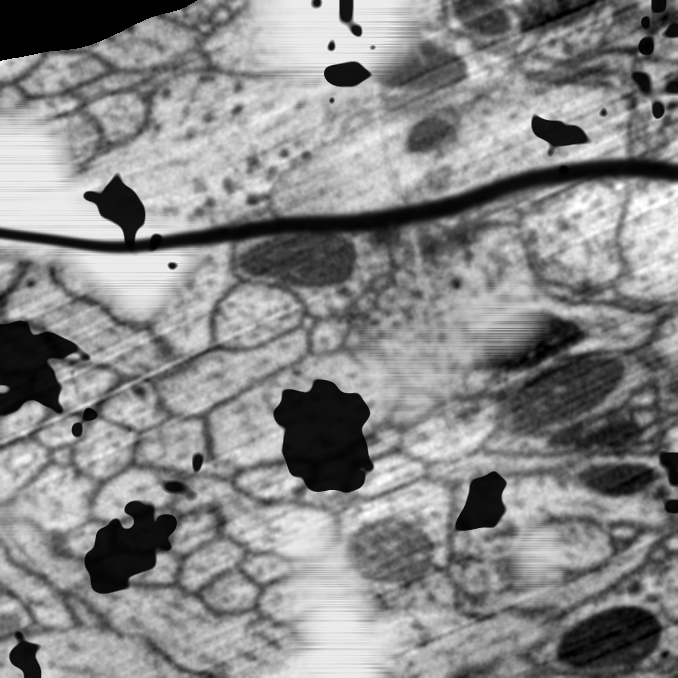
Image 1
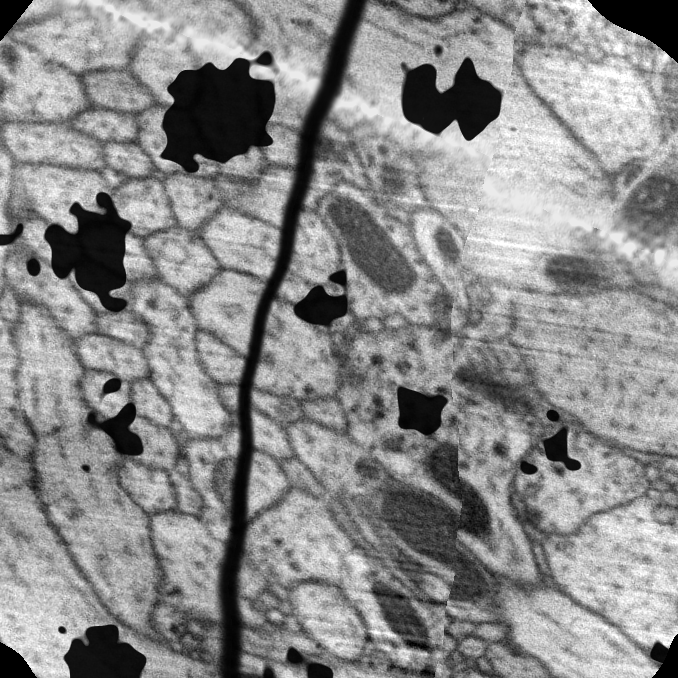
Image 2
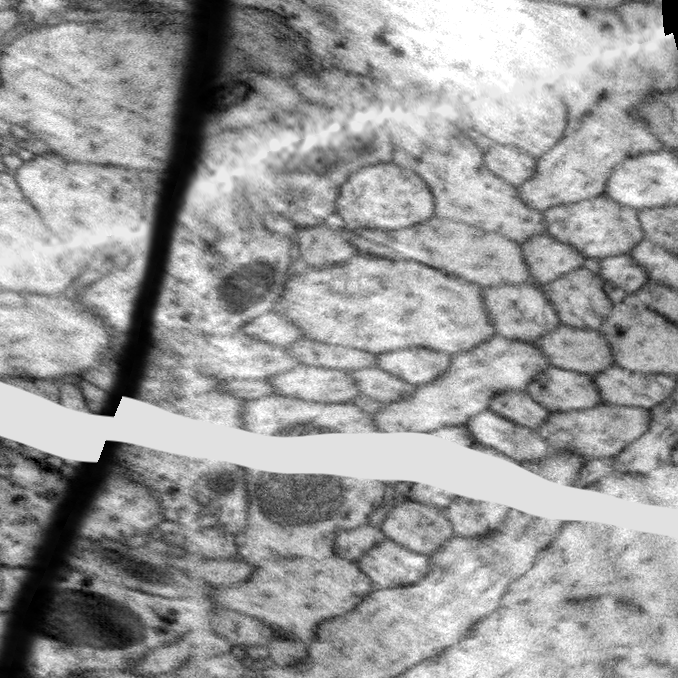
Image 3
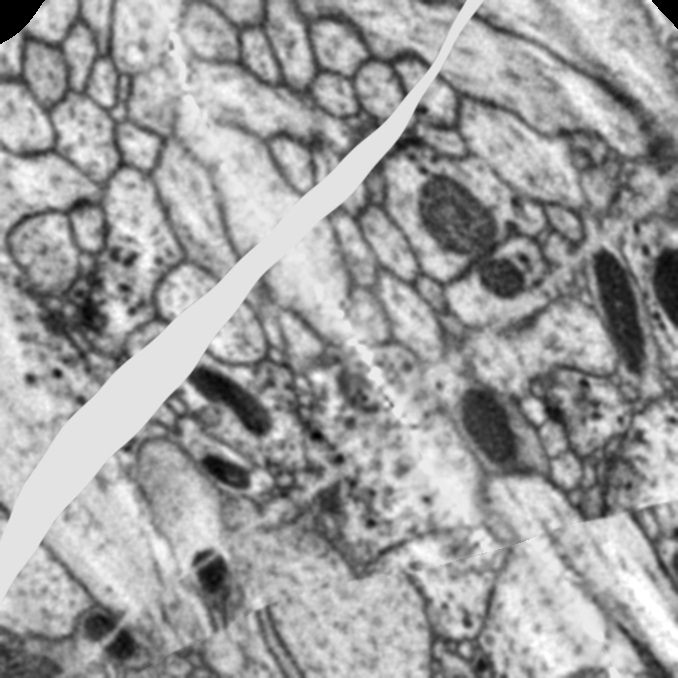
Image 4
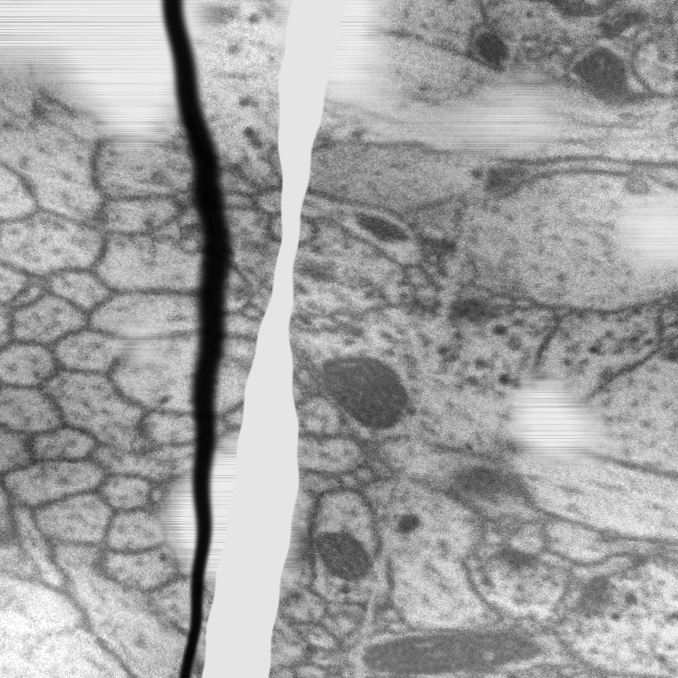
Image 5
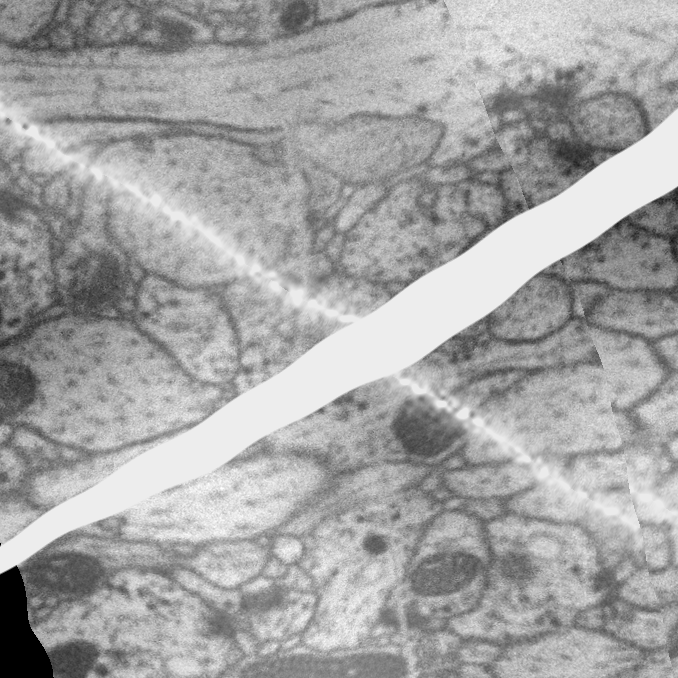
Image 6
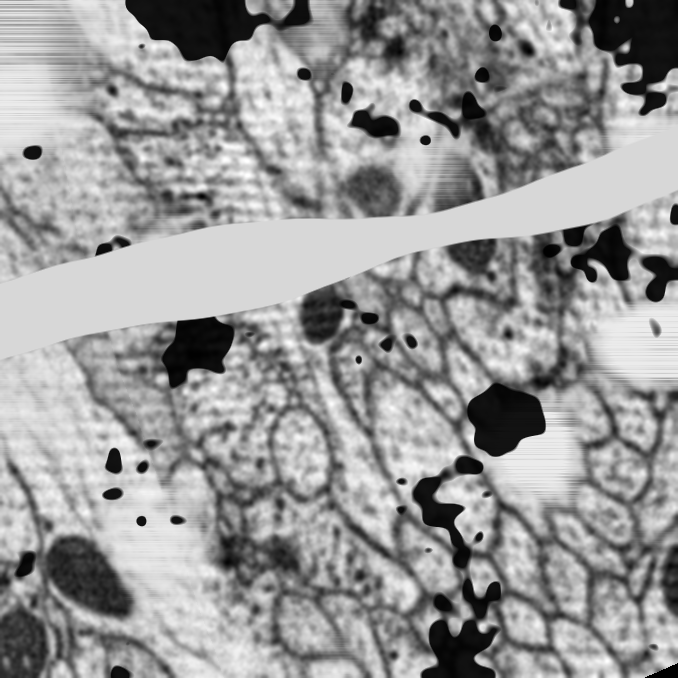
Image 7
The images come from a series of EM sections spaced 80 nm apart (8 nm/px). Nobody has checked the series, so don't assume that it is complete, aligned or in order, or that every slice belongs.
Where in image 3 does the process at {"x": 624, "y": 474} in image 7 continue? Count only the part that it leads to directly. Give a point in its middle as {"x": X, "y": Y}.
{"x": 475, "y": 513}

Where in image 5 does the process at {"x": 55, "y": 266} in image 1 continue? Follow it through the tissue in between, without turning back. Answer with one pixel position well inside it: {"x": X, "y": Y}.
{"x": 132, "y": 166}

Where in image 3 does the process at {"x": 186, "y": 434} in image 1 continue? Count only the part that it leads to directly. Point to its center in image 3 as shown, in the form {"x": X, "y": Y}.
{"x": 524, "y": 313}

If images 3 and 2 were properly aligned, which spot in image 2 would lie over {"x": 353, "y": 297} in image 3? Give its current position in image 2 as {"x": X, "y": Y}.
{"x": 270, "y": 335}

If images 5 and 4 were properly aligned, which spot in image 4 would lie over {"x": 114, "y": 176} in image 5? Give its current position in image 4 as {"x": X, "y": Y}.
{"x": 44, "y": 220}

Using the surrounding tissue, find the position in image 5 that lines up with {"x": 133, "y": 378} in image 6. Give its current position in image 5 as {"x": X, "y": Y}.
{"x": 637, "y": 403}

